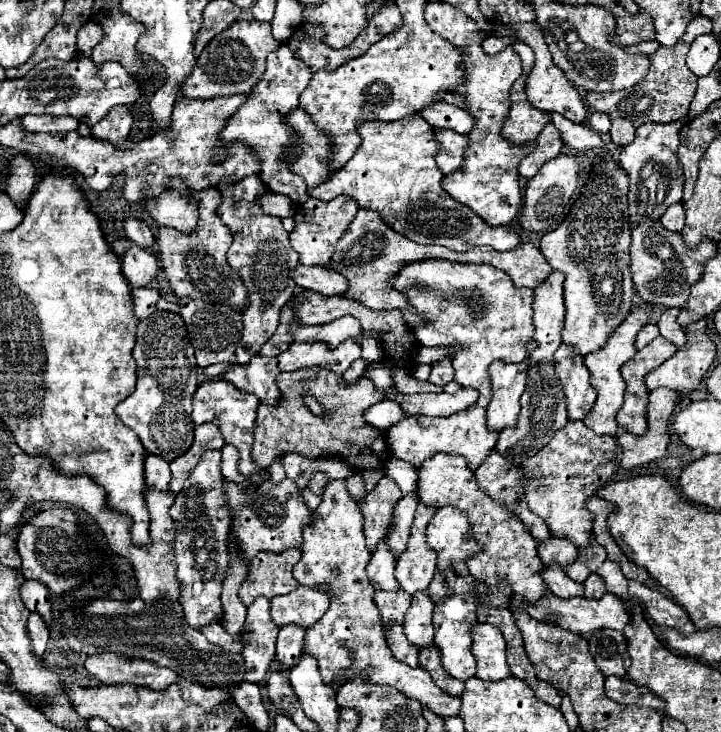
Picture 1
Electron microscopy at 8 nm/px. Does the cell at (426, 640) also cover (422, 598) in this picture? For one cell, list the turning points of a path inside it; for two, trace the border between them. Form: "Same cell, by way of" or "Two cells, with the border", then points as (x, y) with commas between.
Same cell, by way of (415, 628)

